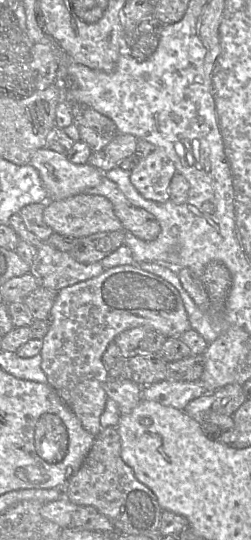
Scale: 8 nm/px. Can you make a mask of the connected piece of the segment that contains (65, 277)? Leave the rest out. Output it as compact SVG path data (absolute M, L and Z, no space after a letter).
M41 243L30 268L29 273L35 278L38 286L58 292L76 283L94 278L105 271L100 262L82 264L74 260L69 252L60 251L47 243Z

